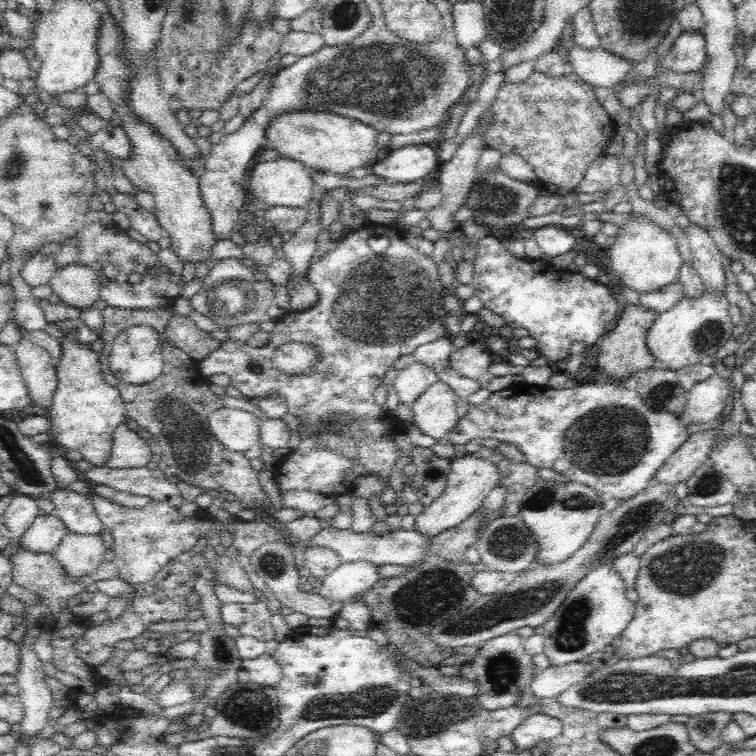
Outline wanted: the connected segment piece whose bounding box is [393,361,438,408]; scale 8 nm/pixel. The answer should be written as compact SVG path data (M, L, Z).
M415 361L398 371L393 386L398 394L399 401L412 408L422 393L438 380L430 365Z

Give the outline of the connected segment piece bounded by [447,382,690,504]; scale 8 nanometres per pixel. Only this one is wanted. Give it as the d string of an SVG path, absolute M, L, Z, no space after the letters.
M523 382L502 392L493 392L486 402L471 406L468 414L448 434L447 442L466 445L472 440L493 438L500 443L511 444L524 454L527 464L536 469L554 470L572 482L588 486L605 498L617 498L620 504L650 486L660 468L689 438L689 424L686 414L683 420L666 408L653 410L637 390L629 390L614 383L584 382L571 389L559 390Z

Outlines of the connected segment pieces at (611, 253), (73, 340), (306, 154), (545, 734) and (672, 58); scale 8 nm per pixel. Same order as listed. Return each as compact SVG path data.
M637 215L618 229L615 243L604 253L611 276L640 295L663 289L679 282L683 259L678 252L675 238L645 215Z
M64 331L64 336L60 338L62 345L61 359L56 365L57 387L54 393L54 404L50 408L50 428L49 437L69 450L78 450L84 457L83 460L94 465L102 467L110 459L113 435L116 428L125 422L125 407L122 401L120 391L104 379L104 373L101 370L101 362L98 353L92 351L88 344L78 341L76 335Z
M284 112L276 116L266 128L265 144L268 148L278 150L281 156L297 160L304 166L320 172L346 175L354 168L368 168L382 155L383 147L376 143L376 129L372 125L340 116L334 113Z
M546 714L530 715L511 734L517 750L532 748L542 740L552 740L562 732L562 723L556 717Z
M702 30L682 32L670 51L658 62L657 74L669 71L676 73L700 71L705 62L705 46Z

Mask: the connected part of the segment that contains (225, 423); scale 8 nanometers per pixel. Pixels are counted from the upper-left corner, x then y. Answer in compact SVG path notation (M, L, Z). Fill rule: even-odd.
M220 408L208 420L210 433L226 448L244 453L259 444L259 420L246 410Z

